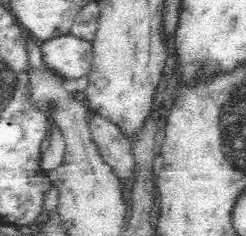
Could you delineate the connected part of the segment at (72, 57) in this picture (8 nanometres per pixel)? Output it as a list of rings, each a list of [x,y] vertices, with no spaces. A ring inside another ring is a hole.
[[[71,33],[55,35],[40,43],[42,63],[65,79],[88,75],[94,56],[92,42]]]

